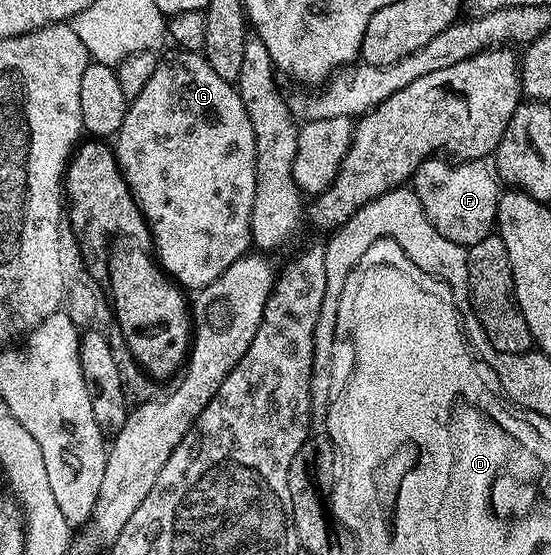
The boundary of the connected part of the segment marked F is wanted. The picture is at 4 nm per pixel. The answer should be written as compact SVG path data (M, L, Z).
M447 158L426 160L417 166L413 191L429 222L433 222L433 226L437 226L437 231L445 234L449 242L470 246L496 231L501 184L496 173L486 163L478 160L452 162Z

